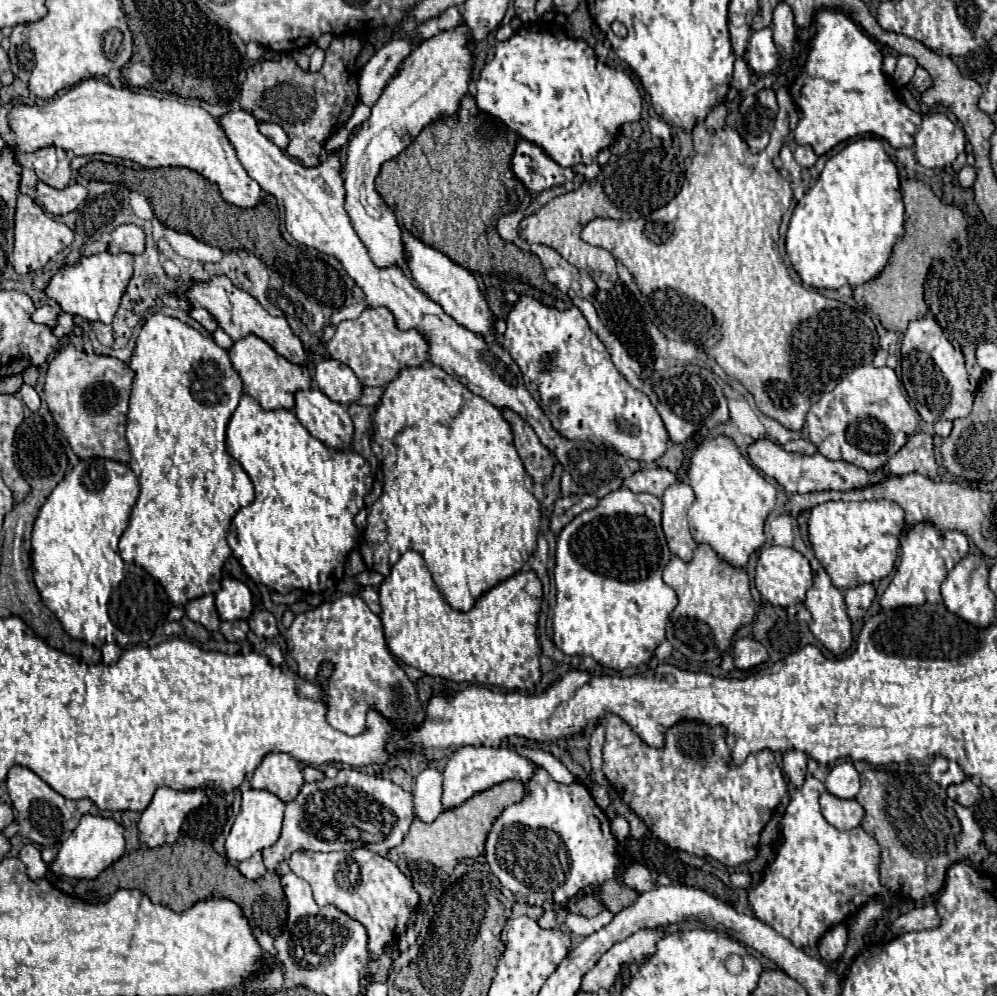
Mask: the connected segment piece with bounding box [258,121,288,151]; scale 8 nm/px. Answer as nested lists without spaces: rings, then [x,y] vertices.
[[[262,121],[262,123],[258,123],[258,129],[260,129],[260,133],[262,133],[266,139],[270,139],[270,141],[272,141],[274,145],[278,145],[282,151],[286,149],[286,145],[288,145],[288,137],[286,137],[286,133],[284,133],[284,129],[282,129],[280,125]]]

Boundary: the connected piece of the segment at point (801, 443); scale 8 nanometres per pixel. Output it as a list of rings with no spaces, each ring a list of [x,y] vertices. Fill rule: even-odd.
[[[796,439],[796,441],[788,441],[784,445],[786,451],[796,451],[796,453],[804,453],[804,455],[814,455],[818,449],[816,445],[812,445],[812,441],[808,439]]]

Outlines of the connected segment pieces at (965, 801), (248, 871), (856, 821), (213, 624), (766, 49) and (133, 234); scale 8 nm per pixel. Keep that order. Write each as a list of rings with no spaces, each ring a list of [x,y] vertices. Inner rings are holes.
[[[966,779],[962,783],[950,785],[947,788],[947,795],[949,798],[958,801],[960,805],[964,805],[964,807],[972,807],[976,803],[978,795],[980,795],[980,789],[974,781]]]
[[[256,853],[256,855],[252,855],[250,859],[246,859],[246,861],[242,861],[240,865],[238,865],[238,869],[240,869],[240,873],[246,877],[246,879],[260,879],[268,869],[266,869],[266,865],[264,865],[264,861],[262,861],[262,855],[260,853]]]
[[[828,791],[820,795],[820,807],[822,807],[824,819],[840,831],[858,827],[864,815],[864,809],[854,799],[838,799]]]
[[[212,593],[188,601],[188,603],[184,605],[184,611],[186,611],[186,615],[188,615],[192,621],[204,625],[208,631],[218,631],[220,617],[218,617],[218,613],[216,613],[214,595],[212,595]]]
[[[770,27],[754,31],[750,35],[748,47],[746,47],[746,61],[756,75],[770,73],[776,67],[778,51],[772,43],[772,29]]]
[[[120,225],[112,231],[112,243],[108,249],[112,255],[120,253],[144,253],[144,231],[136,225]]]

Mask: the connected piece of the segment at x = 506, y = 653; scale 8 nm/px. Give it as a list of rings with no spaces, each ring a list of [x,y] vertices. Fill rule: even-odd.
[[[406,551],[398,563],[392,567],[390,575],[380,585],[380,607],[382,625],[386,635],[386,645],[390,653],[402,659],[406,665],[420,669],[426,675],[438,675],[456,683],[476,683],[476,685],[498,685],[508,689],[532,691],[540,681],[540,643],[536,637],[538,611],[542,603],[542,583],[538,575],[528,569],[520,571],[496,587],[486,591],[474,607],[464,613],[452,609],[442,597],[440,589],[430,577],[424,559],[416,551]]]

